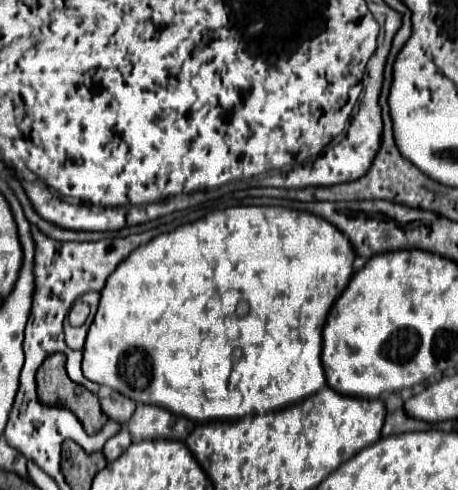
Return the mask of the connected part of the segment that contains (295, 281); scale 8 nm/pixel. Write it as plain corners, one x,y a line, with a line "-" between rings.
229,207
223,211
211,211
199,221
181,225
171,233
163,233
149,243
139,245
135,253
121,261
115,273
111,273
107,285
101,291
99,309
85,339
83,375
93,383
107,385
123,393
135,403
159,405
195,423
237,419
295,405
325,387
325,373
321,367
321,331
331,305
343,293
351,279
353,259
355,253
349,245
349,239
331,223
307,211
295,211
285,207

